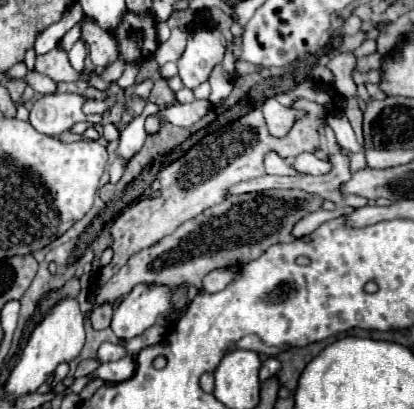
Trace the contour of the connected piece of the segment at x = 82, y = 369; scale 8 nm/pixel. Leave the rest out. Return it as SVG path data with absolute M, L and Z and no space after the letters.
M86 359L86 361L82 361L82 363L78 365L74 377L86 377L86 375L90 375L94 369L98 369L98 367L100 367L100 361L98 361L98 359Z

